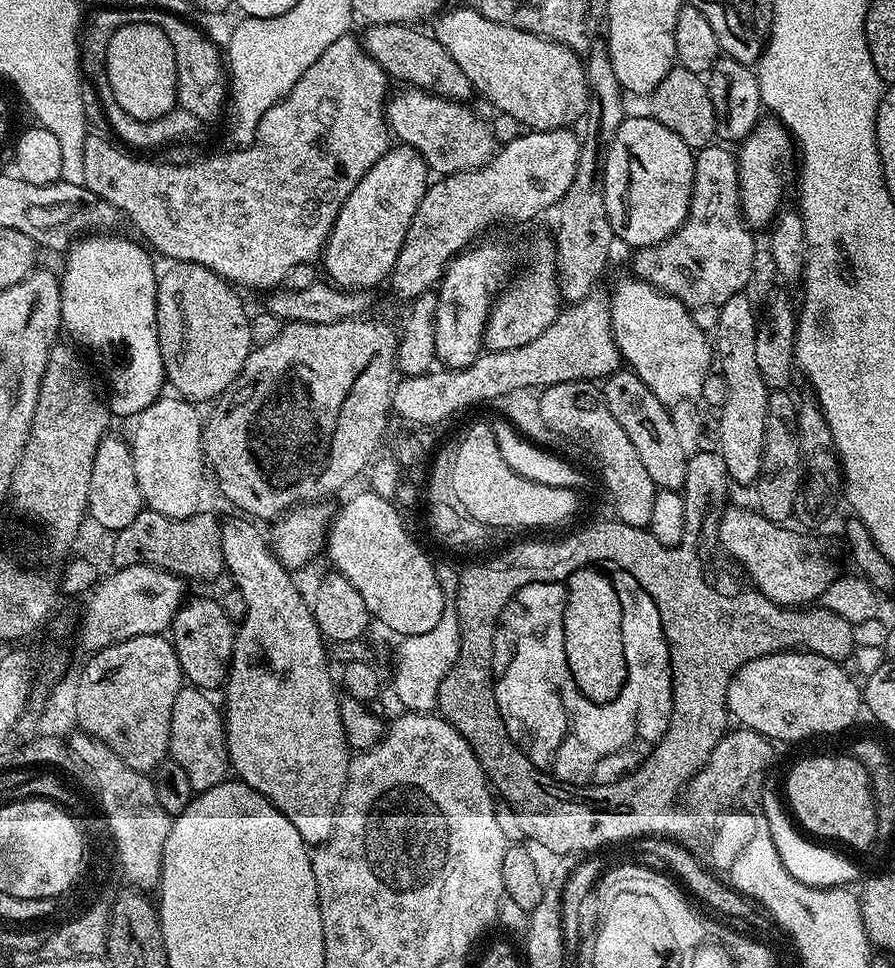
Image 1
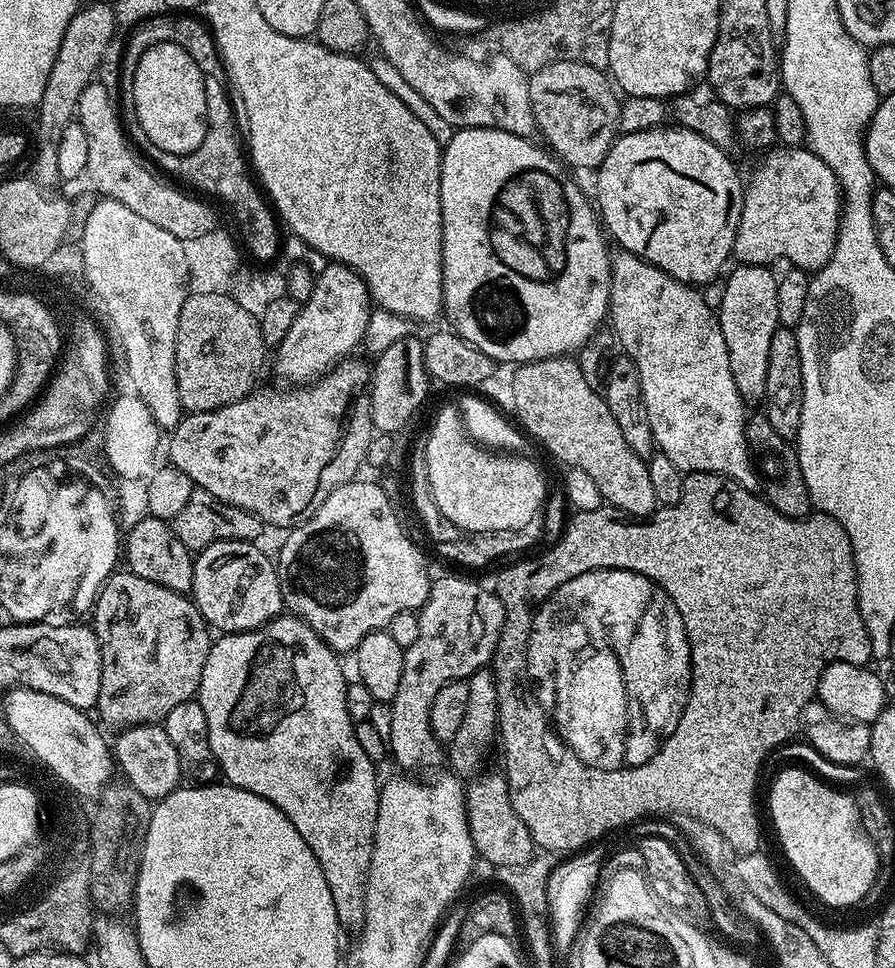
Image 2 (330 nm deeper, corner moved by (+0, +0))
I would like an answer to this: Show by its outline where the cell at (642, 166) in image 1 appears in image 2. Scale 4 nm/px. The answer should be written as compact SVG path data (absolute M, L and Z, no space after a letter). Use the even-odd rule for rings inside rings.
M661 126L659 128L651 128L645 132L639 130L631 130L613 140L612 149L606 154L606 158L600 164L596 176L596 196L594 192L594 200L598 205L598 215L602 221L603 227L606 229L607 235L620 243L619 247L626 252L633 252L635 256L641 256L646 262L650 262L656 268L661 268L666 274L670 274L678 282L683 284L691 284L693 286L701 286L700 284L708 284L720 271L725 271L724 263L733 259L732 247L734 246L734 238L738 234L738 222L742 218L742 206L744 205L744 189L745 181L740 180L740 176L736 173L736 168L732 165L732 156L722 151L718 146L714 146L714 142L710 142L706 138L702 138L702 134L694 134L690 130L679 126Z

